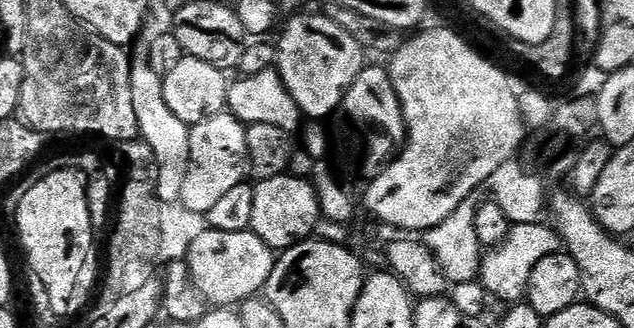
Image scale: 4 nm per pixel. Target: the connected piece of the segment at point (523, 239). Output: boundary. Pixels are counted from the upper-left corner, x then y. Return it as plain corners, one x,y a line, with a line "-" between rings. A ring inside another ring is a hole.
547,223
512,224
508,237
495,248
488,248
482,254
482,261
477,268
477,277
488,289
490,296
496,301
519,303
526,298
529,287
529,275
541,259
560,252
559,234

